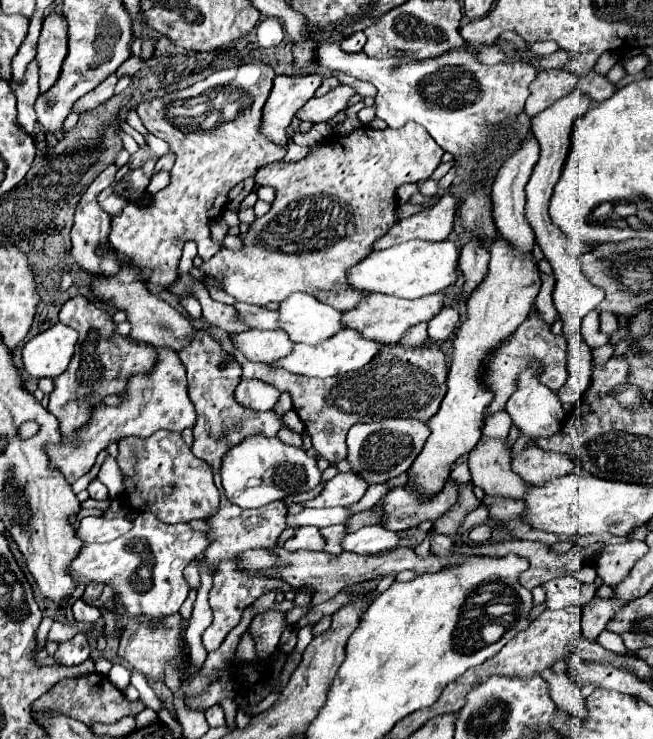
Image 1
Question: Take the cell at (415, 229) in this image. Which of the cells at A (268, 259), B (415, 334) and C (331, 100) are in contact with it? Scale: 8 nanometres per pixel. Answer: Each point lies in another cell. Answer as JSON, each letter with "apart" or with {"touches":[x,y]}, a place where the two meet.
{"A":{"touches":[383,235]},"B":"apart","C":"apart"}

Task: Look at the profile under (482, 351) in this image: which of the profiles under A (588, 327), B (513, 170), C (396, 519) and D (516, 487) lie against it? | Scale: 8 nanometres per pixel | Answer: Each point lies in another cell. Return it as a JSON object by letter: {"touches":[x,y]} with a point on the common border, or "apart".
{"A":"apart","B":{"touches":[513,246]},"C":{"touches":[429,496]},"D":{"touches":[475,445]}}

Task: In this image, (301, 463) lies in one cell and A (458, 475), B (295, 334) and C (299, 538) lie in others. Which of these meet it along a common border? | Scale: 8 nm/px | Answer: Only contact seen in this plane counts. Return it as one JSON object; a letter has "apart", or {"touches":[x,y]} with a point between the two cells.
{"A":"apart","B":"apart","C":"apart"}

